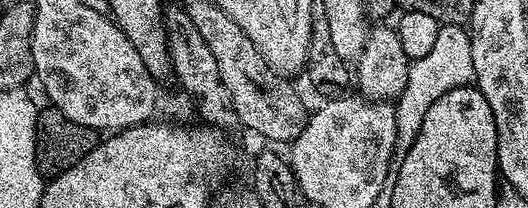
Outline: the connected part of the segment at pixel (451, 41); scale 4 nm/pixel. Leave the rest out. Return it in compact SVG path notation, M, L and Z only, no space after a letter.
M442 24L439 38L435 38L435 46L431 46L430 53L410 63L407 86L395 102L398 149L407 150L413 145L427 110L436 100L443 98L443 94L447 94L452 88L466 87L473 79L470 33L459 24Z

